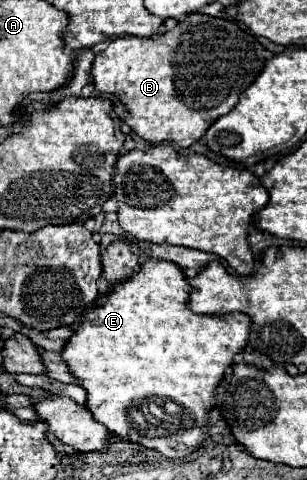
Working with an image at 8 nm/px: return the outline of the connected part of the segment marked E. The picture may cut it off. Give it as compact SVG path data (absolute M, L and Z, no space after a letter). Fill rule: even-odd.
M147 259L139 273L115 283L103 301L89 309L61 351L69 373L87 391L87 403L95 421L103 423L113 435L155 449L171 459L191 455L207 437L207 411L213 407L215 387L223 379L233 357L247 345L251 319L245 313L197 315L187 311L187 283L179 265Z

